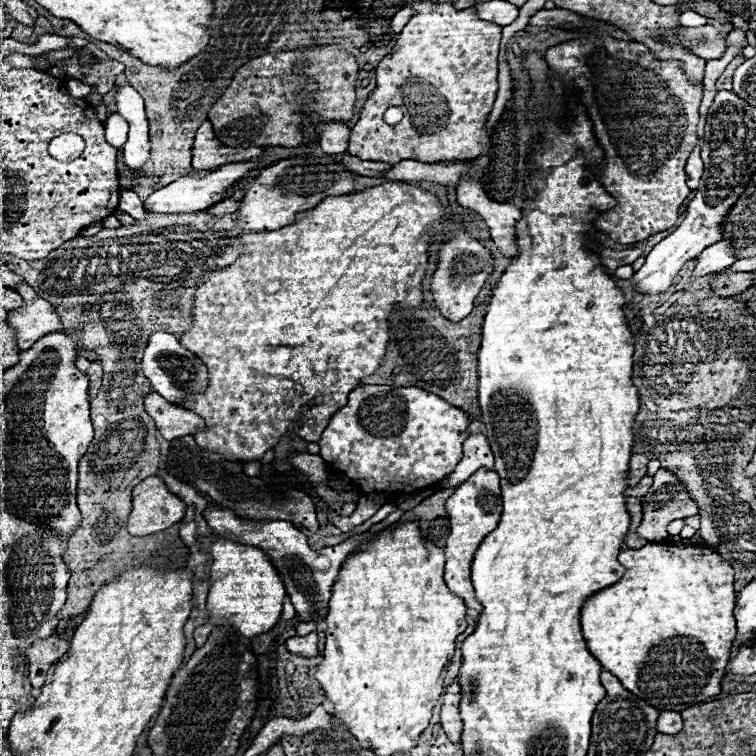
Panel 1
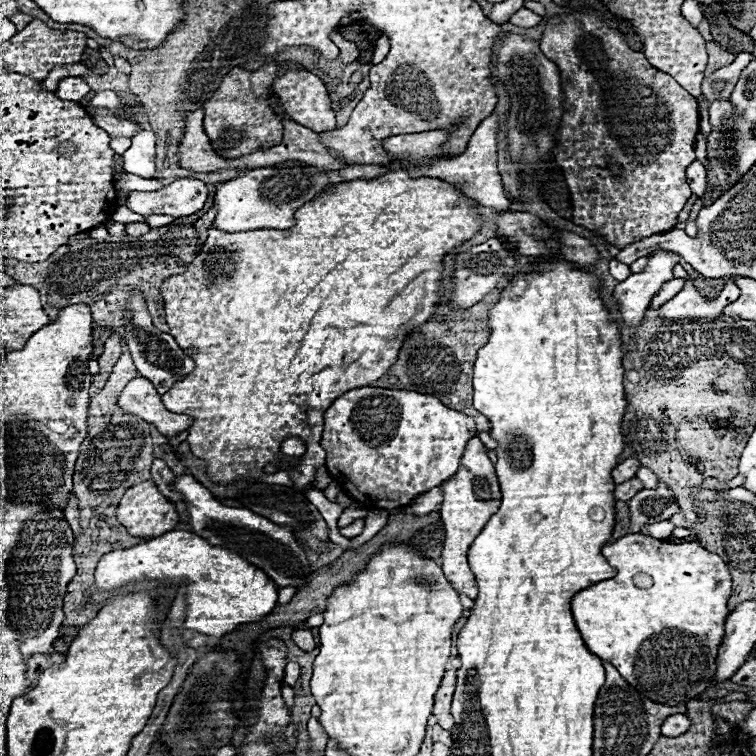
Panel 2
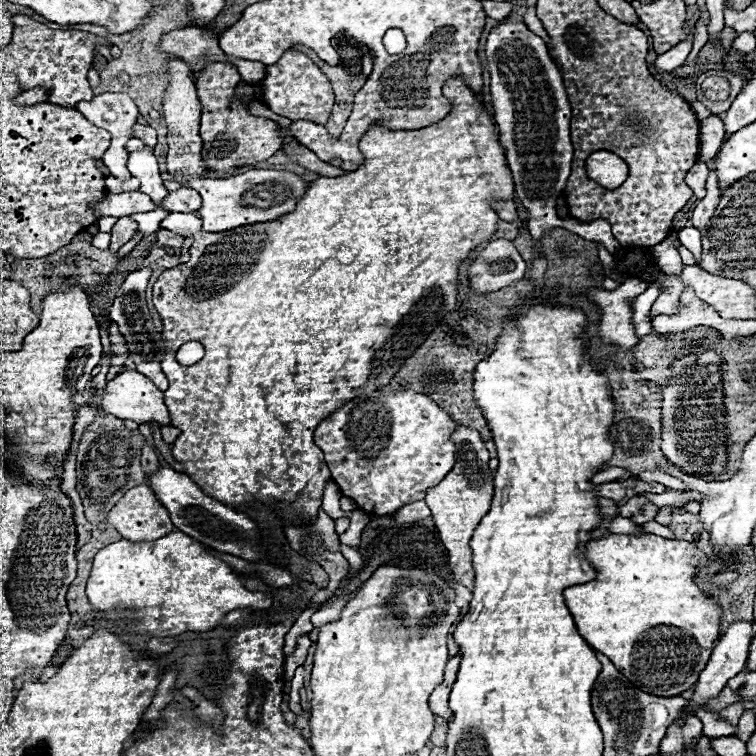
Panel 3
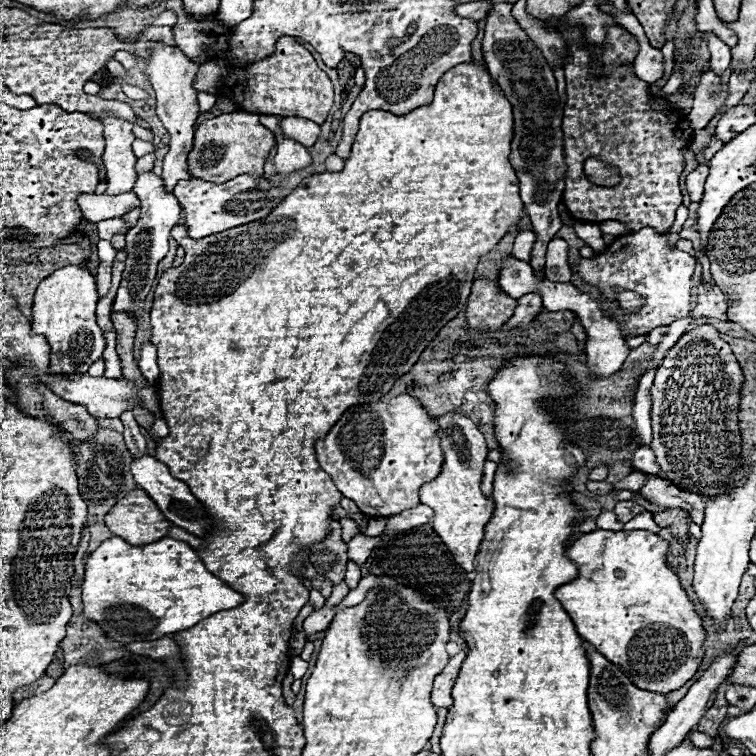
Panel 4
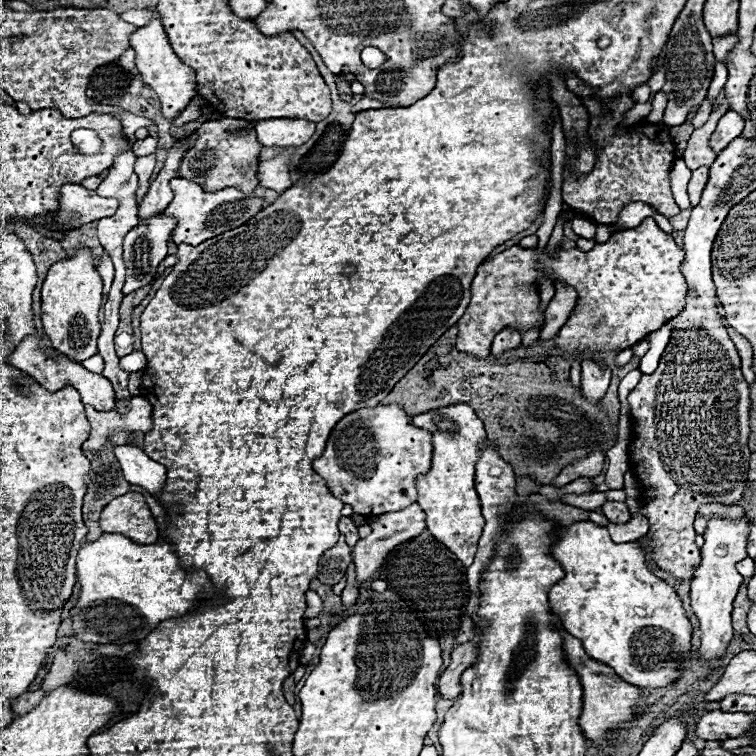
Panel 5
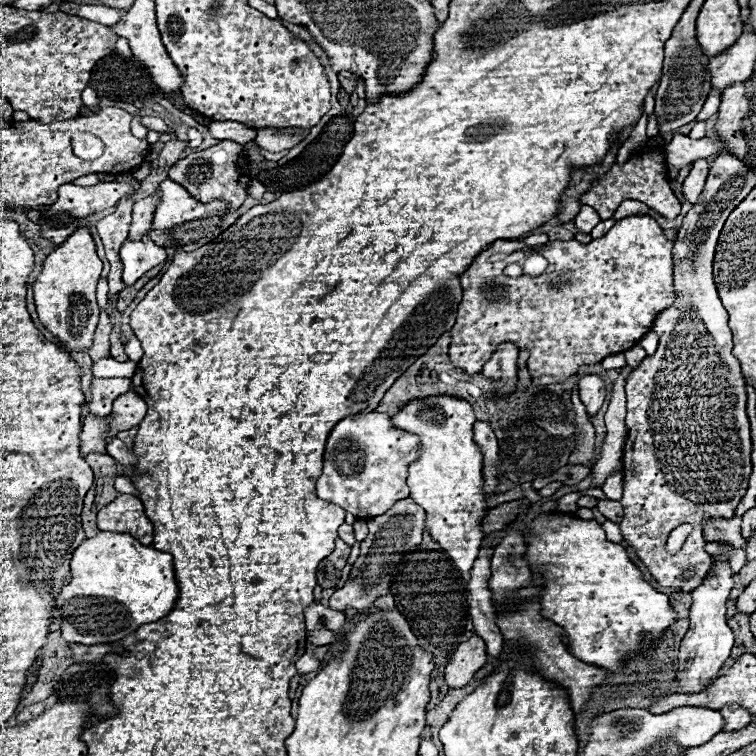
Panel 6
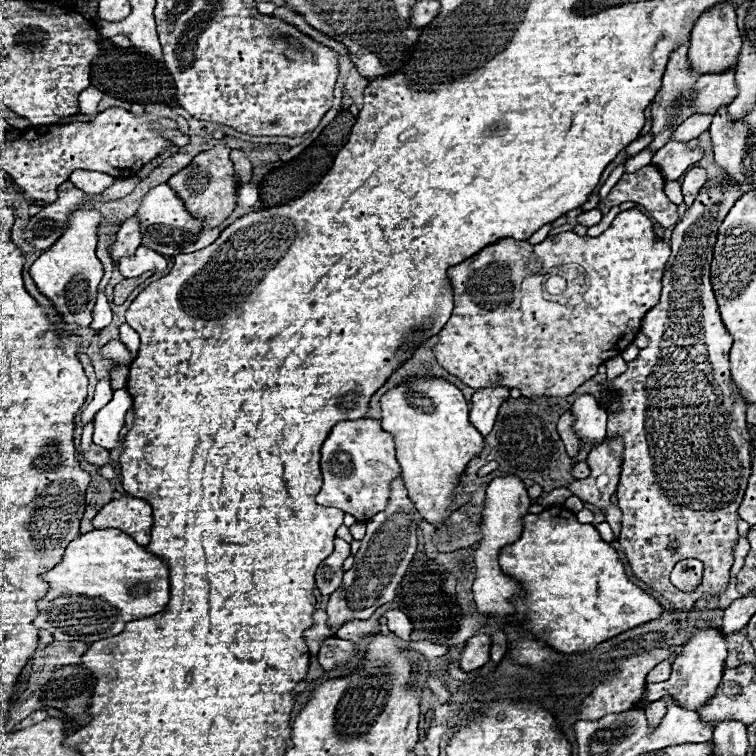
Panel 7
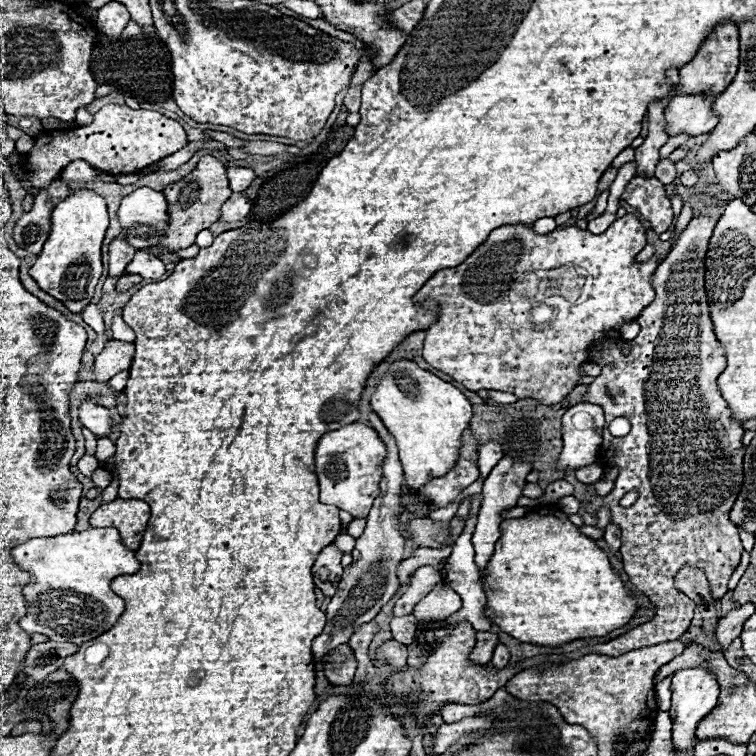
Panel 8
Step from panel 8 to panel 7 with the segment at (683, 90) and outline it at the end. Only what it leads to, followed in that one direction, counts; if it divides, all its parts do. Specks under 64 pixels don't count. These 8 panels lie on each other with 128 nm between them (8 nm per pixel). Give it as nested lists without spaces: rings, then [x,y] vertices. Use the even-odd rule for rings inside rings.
[[[722,2],[720,6],[712,6],[712,10],[706,10],[696,20],[696,26],[692,28],[692,34],[690,34],[688,60],[692,68],[698,70],[700,74],[724,72],[736,66],[740,46],[742,46],[742,38],[736,26],[736,6],[732,6],[732,2]]]

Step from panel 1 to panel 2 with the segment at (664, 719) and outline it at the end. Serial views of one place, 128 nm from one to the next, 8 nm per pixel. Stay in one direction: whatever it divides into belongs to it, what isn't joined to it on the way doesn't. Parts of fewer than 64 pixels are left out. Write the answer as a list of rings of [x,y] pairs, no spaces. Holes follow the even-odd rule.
[[[672,714],[664,720],[662,724],[662,734],[664,736],[680,736],[690,728],[690,720],[684,714]]]

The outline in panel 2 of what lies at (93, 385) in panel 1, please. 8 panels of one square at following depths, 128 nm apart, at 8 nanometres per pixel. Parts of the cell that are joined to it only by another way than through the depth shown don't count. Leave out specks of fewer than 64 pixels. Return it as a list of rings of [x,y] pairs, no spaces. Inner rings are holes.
[[[114,334],[114,336],[110,336],[106,340],[104,352],[98,358],[100,370],[98,370],[98,374],[94,374],[94,382],[92,382],[98,390],[106,384],[106,380],[108,380],[108,376],[112,372],[112,366],[116,364],[116,360],[120,358],[120,354],[122,354],[122,350],[120,350],[120,338],[118,338],[118,334]]]

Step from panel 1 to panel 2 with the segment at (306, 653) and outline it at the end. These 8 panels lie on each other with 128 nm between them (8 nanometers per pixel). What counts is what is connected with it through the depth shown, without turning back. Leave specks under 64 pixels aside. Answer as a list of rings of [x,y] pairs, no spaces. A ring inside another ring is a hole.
[[[294,630],[294,632],[290,634],[290,640],[292,640],[300,650],[304,650],[304,652],[310,652],[310,650],[316,648],[310,630]]]

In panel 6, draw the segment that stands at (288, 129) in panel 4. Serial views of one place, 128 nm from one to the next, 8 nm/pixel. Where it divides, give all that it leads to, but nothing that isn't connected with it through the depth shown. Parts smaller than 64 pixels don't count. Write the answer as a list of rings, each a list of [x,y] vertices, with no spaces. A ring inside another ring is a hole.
[[[258,130],[256,144],[268,152],[282,152],[296,146],[308,130]]]

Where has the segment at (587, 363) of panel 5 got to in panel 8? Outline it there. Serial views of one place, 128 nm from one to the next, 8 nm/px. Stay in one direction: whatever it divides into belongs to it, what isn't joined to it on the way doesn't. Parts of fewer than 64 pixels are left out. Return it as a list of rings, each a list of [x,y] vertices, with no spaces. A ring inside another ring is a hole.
[[[578,402],[562,416],[564,448],[558,460],[562,472],[572,472],[594,464],[600,448],[600,430],[604,428],[604,412],[590,402]]]

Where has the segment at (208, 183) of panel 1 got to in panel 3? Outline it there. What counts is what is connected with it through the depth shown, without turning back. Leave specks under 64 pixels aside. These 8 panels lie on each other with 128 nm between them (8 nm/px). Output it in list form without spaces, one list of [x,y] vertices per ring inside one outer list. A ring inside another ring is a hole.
[[[180,186],[178,190],[168,192],[168,196],[160,202],[160,206],[164,206],[164,210],[168,212],[196,212],[202,206],[202,198],[200,194],[196,194],[196,190]],[[140,190],[122,192],[122,194],[108,194],[108,198],[104,202],[94,204],[94,210],[98,210],[100,218],[102,216],[122,218],[122,216],[132,216],[138,212],[148,212],[154,208],[156,208],[156,204],[152,202],[152,198],[148,198],[148,194],[142,194]]]

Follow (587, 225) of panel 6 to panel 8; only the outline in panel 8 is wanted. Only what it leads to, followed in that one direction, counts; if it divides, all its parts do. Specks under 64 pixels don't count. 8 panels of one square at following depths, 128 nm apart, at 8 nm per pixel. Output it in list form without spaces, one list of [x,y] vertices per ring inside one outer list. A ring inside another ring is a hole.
[[[609,189],[604,190],[604,192],[602,192],[598,198],[596,198],[596,206],[594,206],[594,208],[592,208],[592,212],[586,216],[586,220],[588,220],[588,222],[590,222],[592,218],[598,218],[598,216],[600,216],[600,214],[606,210],[606,200],[608,200],[608,196]]]

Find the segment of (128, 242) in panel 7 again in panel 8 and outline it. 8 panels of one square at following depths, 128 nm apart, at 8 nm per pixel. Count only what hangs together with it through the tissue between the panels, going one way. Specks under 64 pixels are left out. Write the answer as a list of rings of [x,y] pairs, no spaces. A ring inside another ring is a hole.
[[[126,234],[116,236],[110,244],[110,266],[108,266],[110,278],[122,276],[124,268],[128,266],[128,262],[132,262],[134,254],[136,254],[136,248],[126,242]]]

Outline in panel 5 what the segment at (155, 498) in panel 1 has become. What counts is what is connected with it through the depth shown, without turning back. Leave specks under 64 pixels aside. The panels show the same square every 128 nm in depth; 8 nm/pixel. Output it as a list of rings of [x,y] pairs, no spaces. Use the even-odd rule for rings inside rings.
[[[128,492],[114,498],[102,510],[100,526],[104,532],[124,534],[136,544],[158,542],[158,524],[140,492]]]

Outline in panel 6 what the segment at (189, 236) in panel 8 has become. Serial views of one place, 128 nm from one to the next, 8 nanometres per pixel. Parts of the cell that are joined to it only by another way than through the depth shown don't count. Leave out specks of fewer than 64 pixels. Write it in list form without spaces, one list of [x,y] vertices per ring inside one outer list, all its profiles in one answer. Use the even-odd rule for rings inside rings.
[[[220,140],[216,146],[188,154],[186,158],[172,164],[168,174],[174,182],[180,182],[200,202],[212,202],[216,198],[224,198],[230,210],[238,210],[248,196],[248,186],[250,186],[250,180],[246,180],[250,178],[248,158],[244,154],[244,146],[230,140]]]

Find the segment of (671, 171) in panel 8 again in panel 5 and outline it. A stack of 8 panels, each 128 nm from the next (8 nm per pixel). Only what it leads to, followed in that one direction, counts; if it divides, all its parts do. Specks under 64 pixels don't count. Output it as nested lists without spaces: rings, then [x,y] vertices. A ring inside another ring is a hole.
[[[724,114],[714,130],[714,134],[710,136],[710,146],[714,152],[724,150],[724,146],[728,146],[728,142],[732,142],[732,138],[740,136],[744,128],[744,118],[740,118],[740,114]]]

